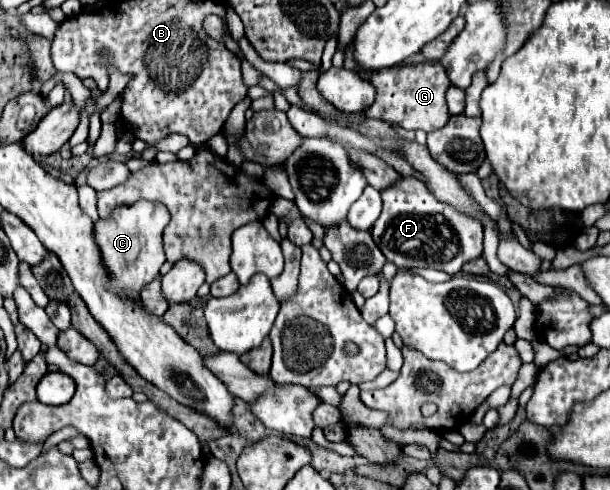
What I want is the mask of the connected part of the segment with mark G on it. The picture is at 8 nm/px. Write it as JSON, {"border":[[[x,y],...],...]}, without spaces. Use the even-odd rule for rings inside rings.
{"border":[[[419,63],[409,67],[403,65],[395,69],[383,69],[383,73],[373,73],[371,83],[377,89],[377,99],[365,111],[367,117],[399,125],[407,131],[423,129],[425,133],[441,129],[451,117],[445,101],[445,93],[451,83],[441,63]]]}

